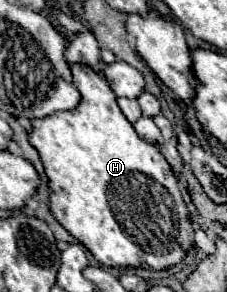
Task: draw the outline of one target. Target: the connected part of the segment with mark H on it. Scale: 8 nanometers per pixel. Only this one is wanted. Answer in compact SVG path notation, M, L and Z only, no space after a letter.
M71 65L71 73L73 85L81 93L81 103L71 111L57 111L35 119L29 135L31 145L39 151L43 161L51 193L61 195L49 197L51 213L105 267L143 267L159 271L179 265L187 251L195 247L195 231L169 163L155 145L139 139L133 125L119 109L117 97L105 77L85 65Z

